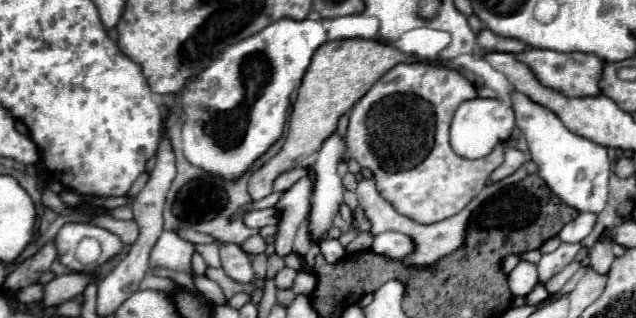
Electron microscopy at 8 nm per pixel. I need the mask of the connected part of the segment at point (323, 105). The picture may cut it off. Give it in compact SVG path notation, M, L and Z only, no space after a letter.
M344 39L344 41L326 41L312 57L310 61L310 69L306 69L304 77L302 77L302 85L298 87L298 97L292 105L292 113L290 113L290 121L288 121L288 135L286 135L286 143L284 147L280 149L280 153L276 153L268 163L264 163L258 171L254 171L248 179L248 191L250 191L250 197L254 201L266 197L270 191L272 191L272 181L284 173L284 171L290 171L290 165L298 165L302 163L304 159L308 159L312 153L316 153L322 145L322 141L332 135L336 131L336 123L340 119L342 113L350 111L352 105L366 95L366 91L386 73L390 71L394 65L398 63L414 63L416 57L412 55L406 55L402 51L398 51L396 47L392 45L384 45L384 43L378 43L378 41L372 41L372 39Z

